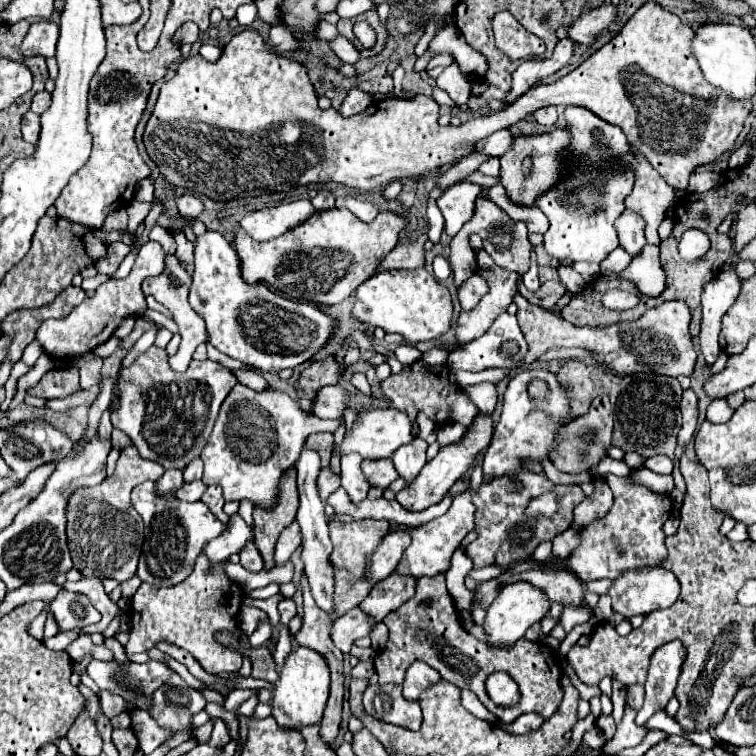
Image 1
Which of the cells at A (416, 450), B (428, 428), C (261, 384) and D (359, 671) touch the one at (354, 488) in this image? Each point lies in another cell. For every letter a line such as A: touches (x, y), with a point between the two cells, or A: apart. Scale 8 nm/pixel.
A: apart
B: apart
C: apart
D: apart

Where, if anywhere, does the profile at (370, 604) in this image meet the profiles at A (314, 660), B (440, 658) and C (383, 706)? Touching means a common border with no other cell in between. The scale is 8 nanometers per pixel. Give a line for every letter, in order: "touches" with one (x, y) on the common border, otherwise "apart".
A: apart
B: touches (404, 602)
C: apart

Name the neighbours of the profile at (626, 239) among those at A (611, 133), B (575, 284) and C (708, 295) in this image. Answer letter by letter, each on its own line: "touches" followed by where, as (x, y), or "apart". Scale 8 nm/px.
A: touches (615, 229)
B: apart
C: apart

